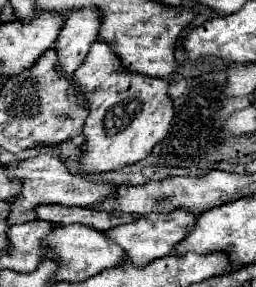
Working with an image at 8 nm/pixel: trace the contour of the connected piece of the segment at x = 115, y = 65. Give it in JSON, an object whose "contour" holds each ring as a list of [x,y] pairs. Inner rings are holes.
{"contour":[[[96,40],[92,44],[86,60],[72,74],[72,82],[76,90],[86,94],[90,108],[82,130],[86,136],[82,146],[84,172],[108,172],[134,164],[146,158],[152,148],[166,138],[174,118],[174,100],[168,96],[170,82],[166,78],[126,72],[108,42]]]}

